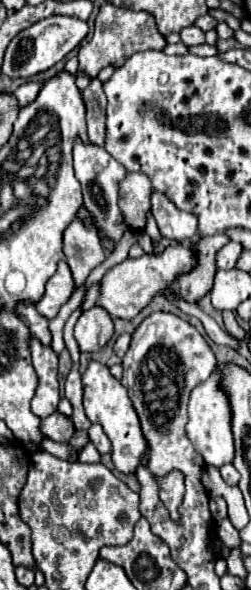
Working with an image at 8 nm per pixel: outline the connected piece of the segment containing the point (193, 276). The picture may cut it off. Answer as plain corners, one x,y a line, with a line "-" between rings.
225,234
197,238
197,242
195,242
197,264
187,274
181,274
177,278
183,300
197,302
201,296
205,296
213,288
213,278
217,272
215,270
215,254
227,242
229,242
229,238

